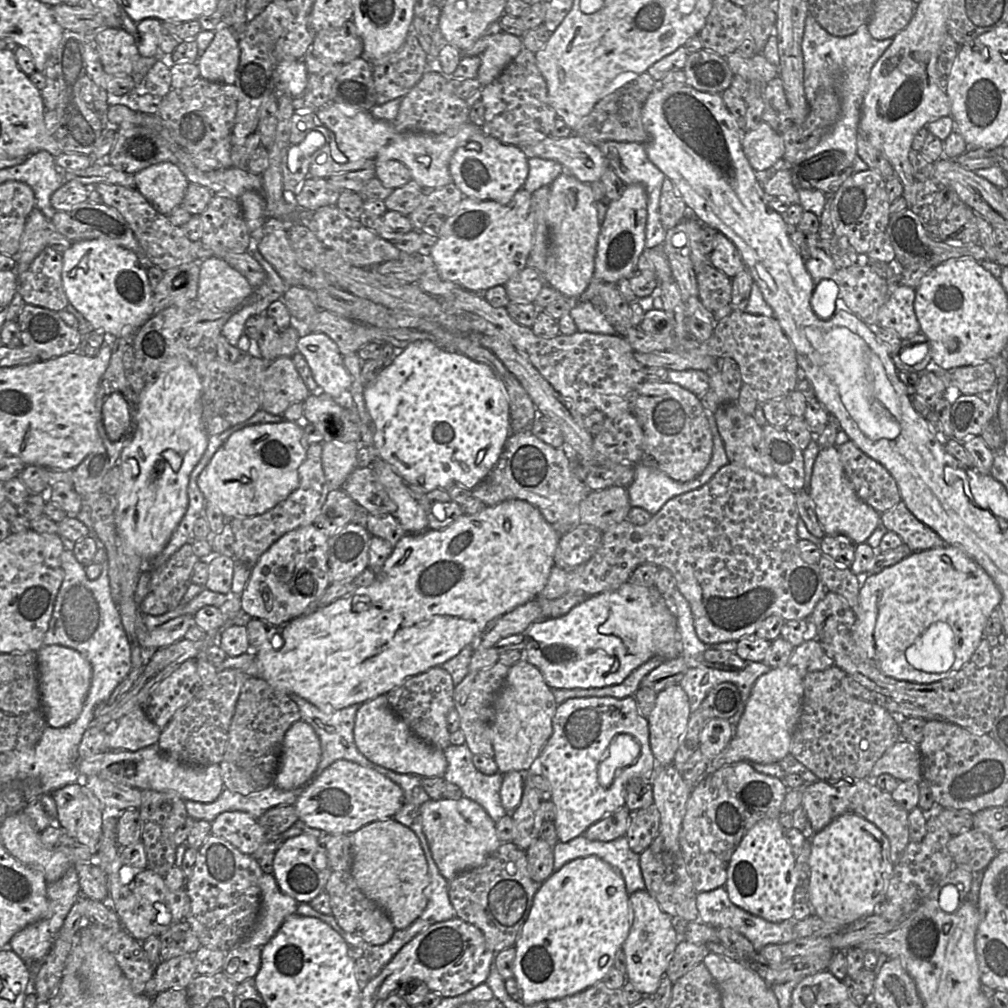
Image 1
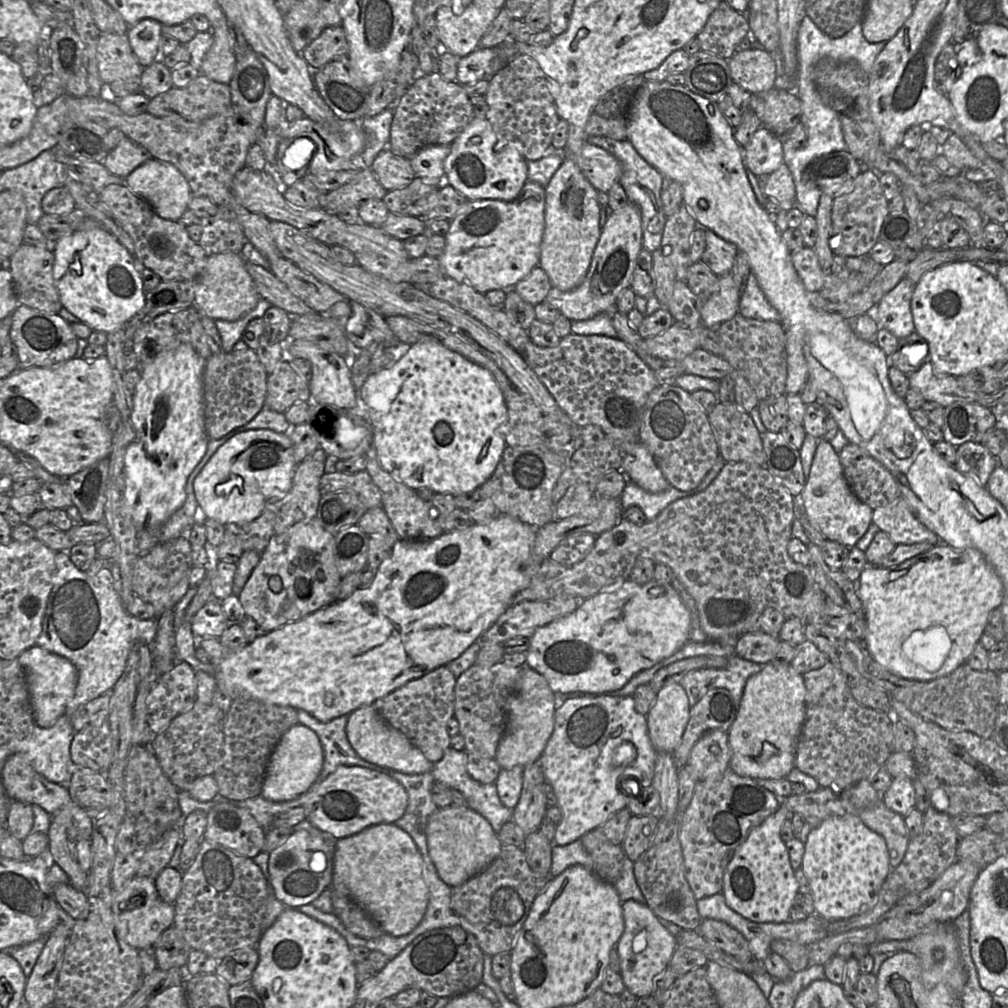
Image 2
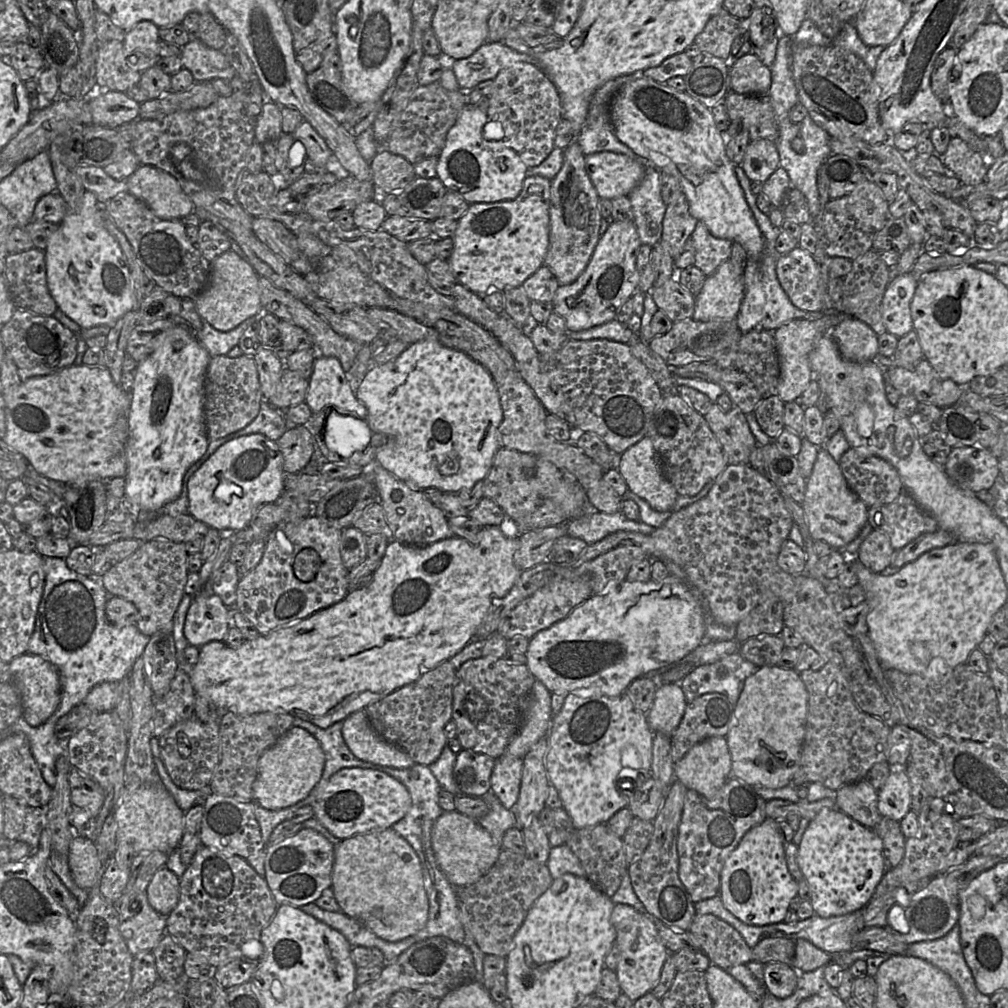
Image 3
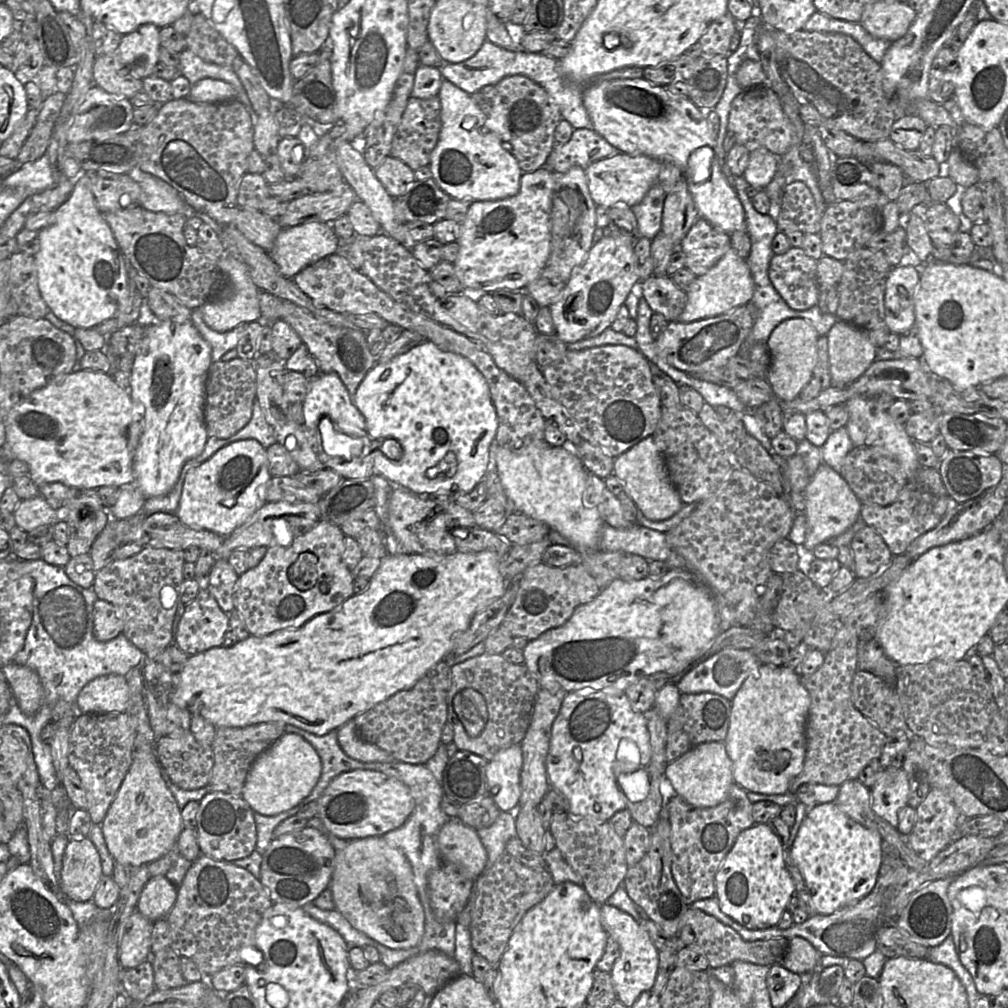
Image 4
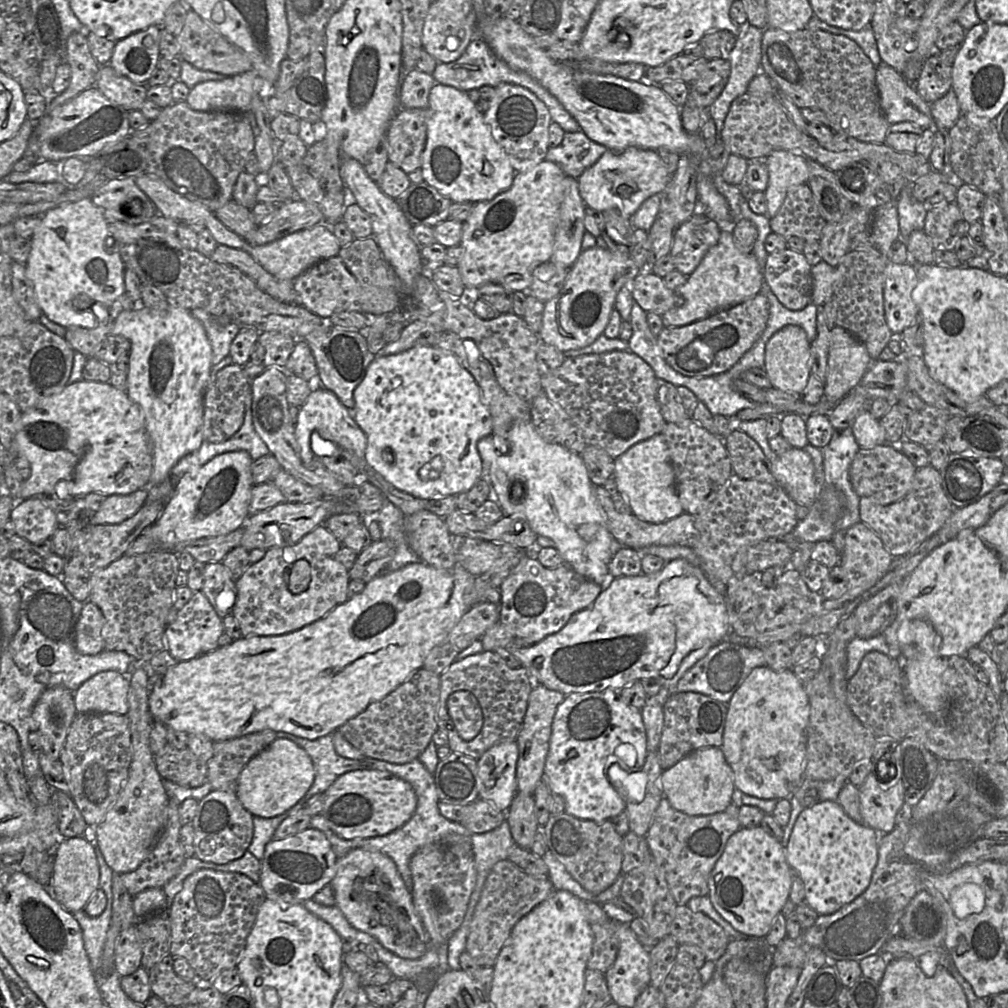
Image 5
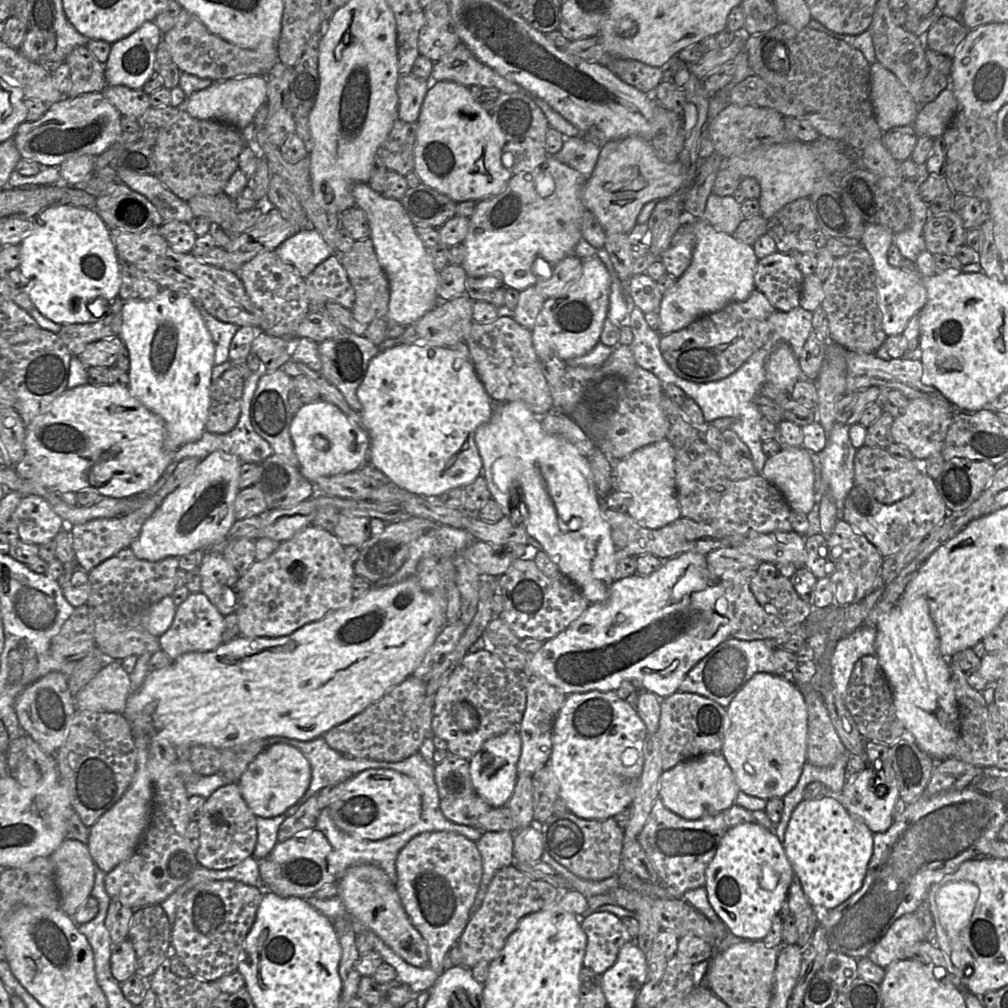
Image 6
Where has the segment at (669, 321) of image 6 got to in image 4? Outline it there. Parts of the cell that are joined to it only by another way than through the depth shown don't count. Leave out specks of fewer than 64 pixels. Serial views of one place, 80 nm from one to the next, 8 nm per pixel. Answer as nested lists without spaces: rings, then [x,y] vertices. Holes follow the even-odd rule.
[[[731,247],[704,275],[696,276],[687,287],[686,305],[677,322],[689,323],[724,314],[751,301],[754,281],[745,259]]]

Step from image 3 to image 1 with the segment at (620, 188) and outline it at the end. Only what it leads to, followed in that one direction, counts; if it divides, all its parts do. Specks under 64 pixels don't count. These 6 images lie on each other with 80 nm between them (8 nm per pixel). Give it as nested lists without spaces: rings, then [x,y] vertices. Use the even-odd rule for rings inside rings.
[[[572,133],[565,138],[548,136],[533,145],[519,145],[525,155],[559,162],[579,181],[591,184],[601,179],[609,167],[608,160],[597,145]]]

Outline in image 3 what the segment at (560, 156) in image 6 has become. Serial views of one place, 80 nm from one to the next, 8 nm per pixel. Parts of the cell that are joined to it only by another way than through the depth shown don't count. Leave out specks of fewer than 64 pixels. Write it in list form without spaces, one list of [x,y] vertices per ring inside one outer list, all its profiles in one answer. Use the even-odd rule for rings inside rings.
[[[605,115],[604,124],[584,125],[576,138],[585,156],[596,152],[615,152],[634,159],[640,159],[628,146],[616,137],[609,115]]]

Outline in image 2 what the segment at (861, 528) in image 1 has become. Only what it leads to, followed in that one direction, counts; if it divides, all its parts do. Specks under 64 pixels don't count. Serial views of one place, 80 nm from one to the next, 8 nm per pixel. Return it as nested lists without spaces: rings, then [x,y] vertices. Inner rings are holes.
[[[820,439],[812,462],[810,475],[799,497],[803,512],[810,524],[827,540],[836,541],[849,548],[855,547],[872,523],[873,510],[851,490],[844,476],[839,454],[830,442]]]

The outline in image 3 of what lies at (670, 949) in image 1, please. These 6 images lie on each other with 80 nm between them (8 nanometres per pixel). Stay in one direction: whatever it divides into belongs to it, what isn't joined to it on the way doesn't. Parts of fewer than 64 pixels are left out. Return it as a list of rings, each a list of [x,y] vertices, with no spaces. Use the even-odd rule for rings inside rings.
[[[615,904],[611,913],[611,923],[616,931],[615,942],[620,951],[620,959],[615,970],[622,993],[633,1002],[658,984],[663,965],[671,954],[663,944],[654,923],[645,915],[626,904]]]

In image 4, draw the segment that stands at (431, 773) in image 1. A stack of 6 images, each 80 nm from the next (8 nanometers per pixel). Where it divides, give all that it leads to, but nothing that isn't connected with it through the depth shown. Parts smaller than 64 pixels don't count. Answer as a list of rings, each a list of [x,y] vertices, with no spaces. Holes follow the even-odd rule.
[[[350,719],[337,731],[338,743],[346,755],[361,762],[394,762],[394,758],[378,746],[362,740]]]

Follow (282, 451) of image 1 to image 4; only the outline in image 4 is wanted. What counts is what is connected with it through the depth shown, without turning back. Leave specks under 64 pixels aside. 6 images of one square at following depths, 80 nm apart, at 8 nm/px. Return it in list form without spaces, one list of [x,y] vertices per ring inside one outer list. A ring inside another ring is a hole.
[[[254,439],[233,442],[219,449],[211,458],[187,473],[175,515],[193,529],[204,529],[221,537],[231,535],[266,502],[266,486],[272,479],[268,471],[266,448]]]

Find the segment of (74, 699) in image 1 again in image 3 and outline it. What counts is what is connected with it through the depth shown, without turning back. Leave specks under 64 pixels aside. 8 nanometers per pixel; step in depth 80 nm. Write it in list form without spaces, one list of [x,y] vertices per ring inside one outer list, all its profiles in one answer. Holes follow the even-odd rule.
[[[25,652],[9,663],[21,696],[23,717],[31,726],[44,723],[60,703],[57,669],[41,656]]]

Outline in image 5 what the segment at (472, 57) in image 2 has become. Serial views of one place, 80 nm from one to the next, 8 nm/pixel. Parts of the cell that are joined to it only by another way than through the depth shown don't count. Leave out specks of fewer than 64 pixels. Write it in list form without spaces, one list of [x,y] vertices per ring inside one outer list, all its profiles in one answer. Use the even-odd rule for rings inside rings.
[[[480,37],[473,39],[457,60],[449,63],[438,63],[432,76],[436,82],[453,86],[462,91],[479,89],[485,85],[497,87],[501,83],[511,83],[525,87],[547,106],[552,122],[557,123],[565,132],[573,133],[581,130],[578,122],[547,89],[527,73],[510,67]]]

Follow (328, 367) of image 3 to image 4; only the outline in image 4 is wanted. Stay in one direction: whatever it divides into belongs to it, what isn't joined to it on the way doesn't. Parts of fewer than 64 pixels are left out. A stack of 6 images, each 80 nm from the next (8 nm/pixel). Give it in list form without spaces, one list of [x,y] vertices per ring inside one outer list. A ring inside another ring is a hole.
[[[319,373],[310,380],[309,390],[302,402],[304,413],[304,426],[308,430],[319,428],[320,421],[328,418],[333,428],[353,439],[359,439],[366,435],[366,424],[363,415],[352,402],[350,395],[336,373]]]

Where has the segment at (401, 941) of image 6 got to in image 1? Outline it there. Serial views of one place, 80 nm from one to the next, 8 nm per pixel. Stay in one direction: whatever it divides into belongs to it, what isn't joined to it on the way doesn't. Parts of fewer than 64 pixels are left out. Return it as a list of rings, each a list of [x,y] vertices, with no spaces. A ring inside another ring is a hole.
[[[394,818],[371,822],[351,835],[351,871],[357,886],[386,912],[396,930],[407,928],[428,902],[428,865],[418,837]]]

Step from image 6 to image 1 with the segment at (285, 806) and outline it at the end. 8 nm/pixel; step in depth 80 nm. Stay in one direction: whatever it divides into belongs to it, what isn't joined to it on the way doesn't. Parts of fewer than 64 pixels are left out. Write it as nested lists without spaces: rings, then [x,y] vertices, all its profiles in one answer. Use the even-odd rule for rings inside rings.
[[[302,720],[286,731],[273,784],[281,790],[305,787],[316,771],[321,756],[319,737]]]

